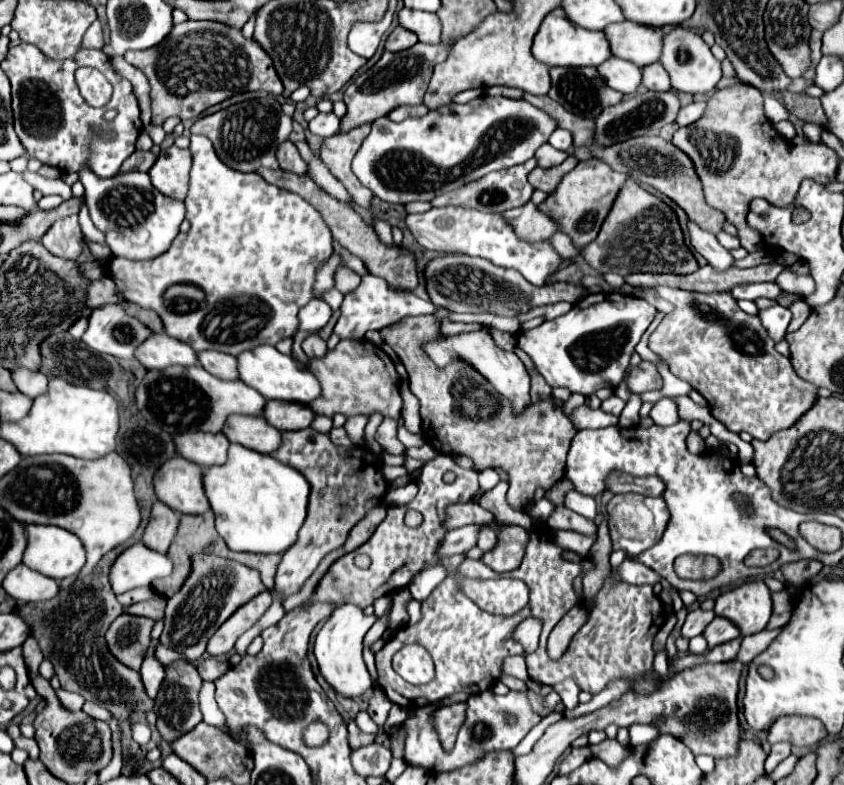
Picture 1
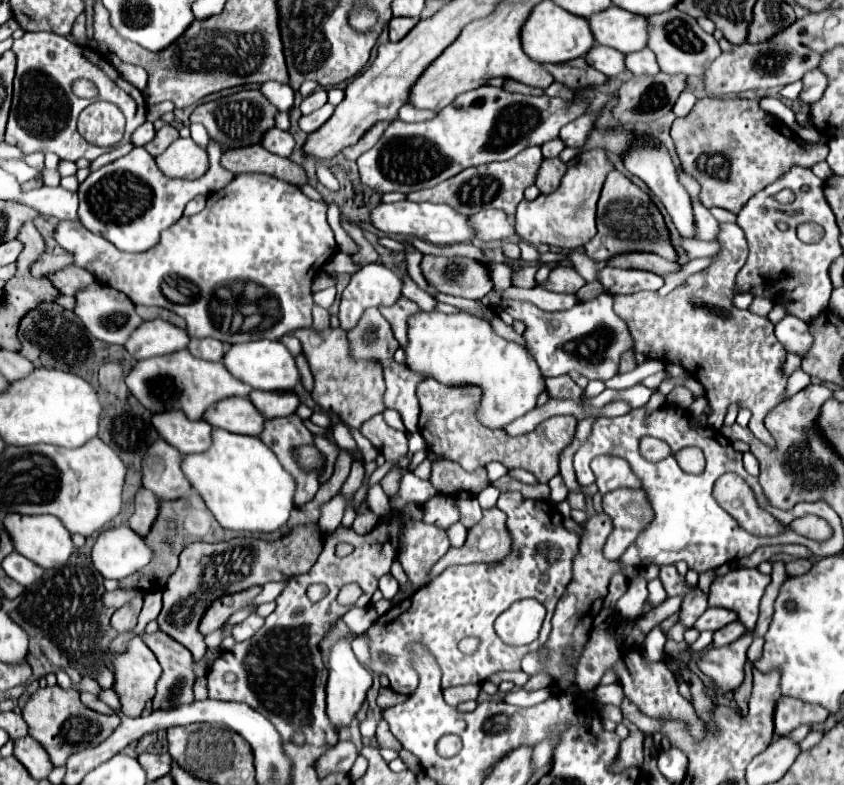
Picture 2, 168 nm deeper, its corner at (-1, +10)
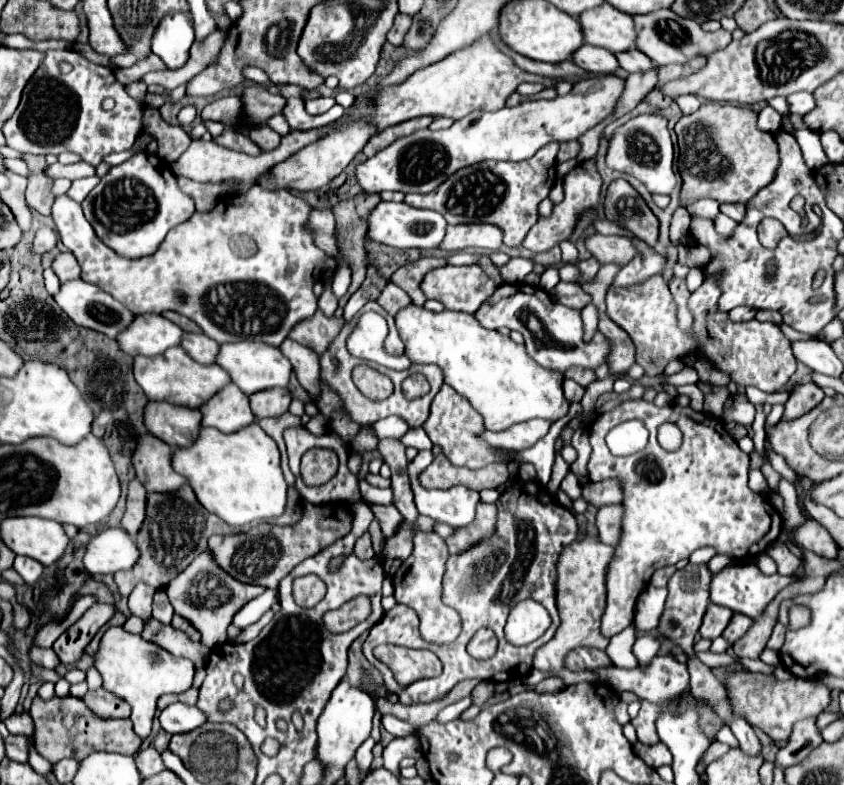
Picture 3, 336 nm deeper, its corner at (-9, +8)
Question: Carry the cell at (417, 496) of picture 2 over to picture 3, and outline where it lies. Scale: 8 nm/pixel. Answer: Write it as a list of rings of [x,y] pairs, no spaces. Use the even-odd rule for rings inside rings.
[[[360,480],[360,492],[362,492],[362,502],[366,504],[390,504],[392,500],[392,489],[376,488],[368,484],[366,480]]]

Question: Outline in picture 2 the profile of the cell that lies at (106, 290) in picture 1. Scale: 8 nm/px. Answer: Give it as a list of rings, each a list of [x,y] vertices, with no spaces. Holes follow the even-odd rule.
[[[68,266],[64,270],[52,272],[48,274],[48,278],[62,294],[68,294],[68,296],[76,296],[78,290],[84,290],[86,286],[96,282],[96,278],[88,270],[78,268],[78,266]]]

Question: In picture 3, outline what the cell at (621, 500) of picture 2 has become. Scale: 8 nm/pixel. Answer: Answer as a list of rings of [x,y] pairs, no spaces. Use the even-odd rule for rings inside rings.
[[[612,504],[606,508],[600,508],[596,514],[596,528],[598,528],[598,538],[604,544],[618,544],[620,536],[620,520],[622,520],[622,506]]]

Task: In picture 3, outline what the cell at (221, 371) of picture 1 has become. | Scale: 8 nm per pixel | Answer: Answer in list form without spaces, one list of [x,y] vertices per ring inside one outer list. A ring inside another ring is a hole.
[[[184,332],[180,338],[180,346],[196,360],[202,364],[214,364],[216,360],[216,352],[218,352],[218,344],[214,340],[210,340],[204,334],[192,334],[192,332]]]

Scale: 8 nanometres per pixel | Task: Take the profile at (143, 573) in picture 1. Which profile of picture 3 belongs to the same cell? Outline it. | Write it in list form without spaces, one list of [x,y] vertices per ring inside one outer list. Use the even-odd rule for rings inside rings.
[[[104,528],[86,544],[84,568],[94,574],[114,574],[132,568],[140,552],[134,540],[122,528]]]

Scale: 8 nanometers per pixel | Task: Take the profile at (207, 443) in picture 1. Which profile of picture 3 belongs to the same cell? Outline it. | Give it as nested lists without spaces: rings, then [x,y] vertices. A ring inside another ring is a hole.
[[[148,402],[144,408],[144,426],[172,448],[190,446],[198,438],[202,414],[170,402]]]

